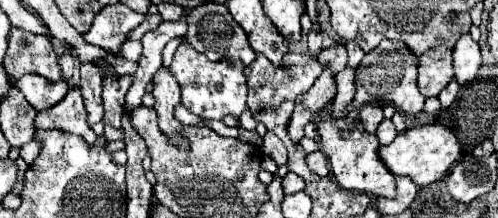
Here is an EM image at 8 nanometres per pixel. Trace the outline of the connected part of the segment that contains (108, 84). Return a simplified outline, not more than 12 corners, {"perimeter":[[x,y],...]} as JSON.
{"perimeter":[[131,74],[103,80],[103,124],[121,128]]}

